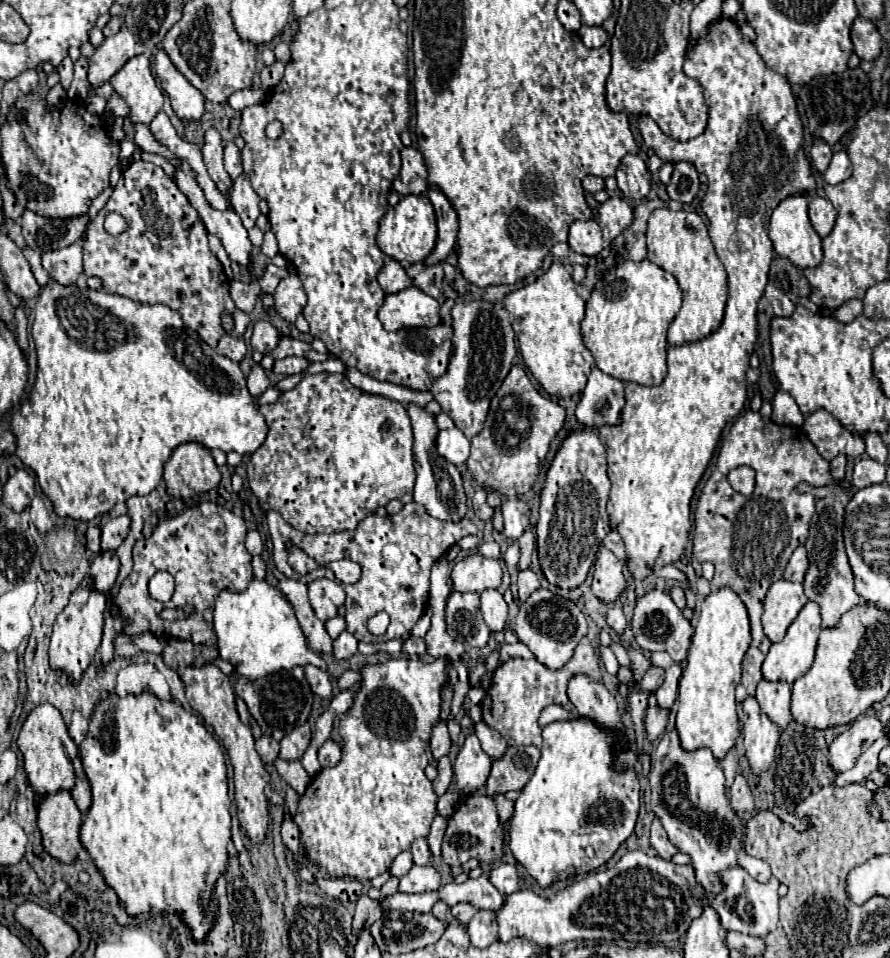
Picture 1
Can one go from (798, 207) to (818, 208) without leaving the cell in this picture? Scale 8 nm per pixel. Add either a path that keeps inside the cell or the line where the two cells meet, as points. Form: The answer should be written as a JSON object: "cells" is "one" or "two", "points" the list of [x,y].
{"cells":"two","points":[[809,196],[808,214],[812,226],[814,227],[814,230],[816,230],[816,232],[820,235],[820,238],[823,239]]}

